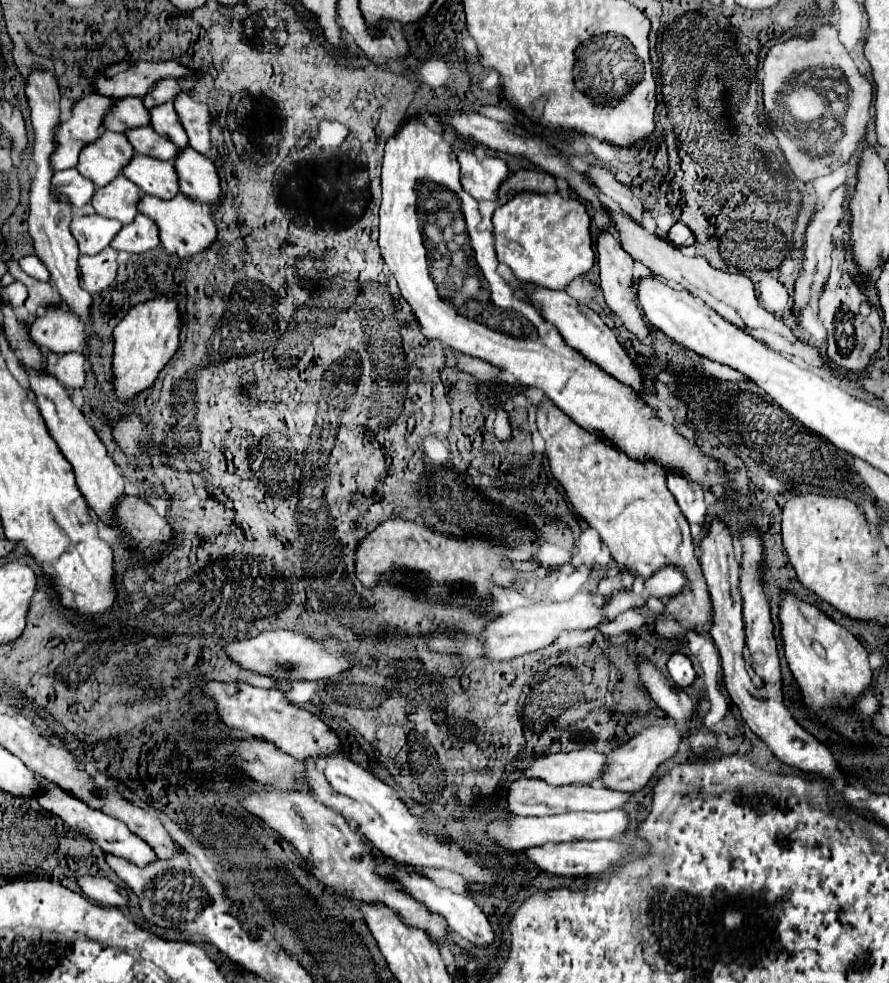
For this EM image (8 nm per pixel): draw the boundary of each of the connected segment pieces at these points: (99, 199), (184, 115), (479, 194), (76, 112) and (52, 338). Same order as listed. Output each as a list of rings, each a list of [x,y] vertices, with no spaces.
[[[118,175],[106,187],[96,189],[92,197],[92,207],[96,209],[98,215],[108,219],[118,219],[122,225],[128,225],[138,215],[136,203],[140,201],[140,195],[142,191],[134,187],[130,179]]]
[[[180,93],[174,99],[174,107],[180,115],[180,121],[188,133],[190,147],[196,149],[198,153],[206,155],[212,151],[212,137],[210,137],[210,123],[212,123],[212,113],[206,103],[194,101],[188,93]]]
[[[460,151],[458,161],[464,191],[478,201],[498,201],[498,189],[510,177],[508,165],[498,157],[484,157],[482,161],[478,161],[472,151]]]
[[[90,93],[74,105],[72,117],[60,123],[56,131],[58,149],[50,159],[54,171],[76,167],[80,151],[88,143],[94,143],[96,139],[100,139],[100,133],[104,133],[104,115],[112,111],[114,103],[116,99],[112,97]]]
[[[48,309],[44,315],[36,317],[28,335],[44,353],[52,351],[56,355],[66,355],[84,345],[84,323],[70,311]]]

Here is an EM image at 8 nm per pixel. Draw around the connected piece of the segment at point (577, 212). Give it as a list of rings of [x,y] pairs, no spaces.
[[[518,193],[494,211],[494,237],[496,253],[502,263],[506,263],[520,283],[534,283],[548,289],[564,289],[572,279],[584,275],[594,265],[594,249],[590,237],[590,217],[582,203],[576,199],[566,199],[560,193]]]

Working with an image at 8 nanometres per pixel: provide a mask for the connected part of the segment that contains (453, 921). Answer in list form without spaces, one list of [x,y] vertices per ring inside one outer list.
[[[380,859],[378,873],[380,873],[380,875],[394,877],[396,881],[400,881],[400,885],[404,887],[406,893],[410,893],[414,899],[418,899],[418,901],[420,901],[422,905],[426,905],[430,911],[440,913],[440,915],[446,919],[450,931],[458,933],[458,935],[460,935],[462,939],[466,939],[468,943],[472,943],[472,945],[476,945],[476,947],[490,947],[490,945],[494,943],[494,929],[492,929],[490,919],[486,917],[486,913],[484,913],[468,895],[464,895],[464,893],[454,893],[454,891],[450,891],[450,889],[442,889],[442,887],[434,885],[432,879],[422,877],[420,873],[408,873],[408,871],[404,871],[404,869],[396,869],[396,867],[392,867],[390,861],[386,861],[386,859]]]

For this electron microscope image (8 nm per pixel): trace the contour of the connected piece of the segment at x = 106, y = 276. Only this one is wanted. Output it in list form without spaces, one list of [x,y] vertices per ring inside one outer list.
[[[106,247],[94,257],[80,255],[80,285],[92,295],[110,287],[116,277],[116,257],[118,251],[112,247]]]

